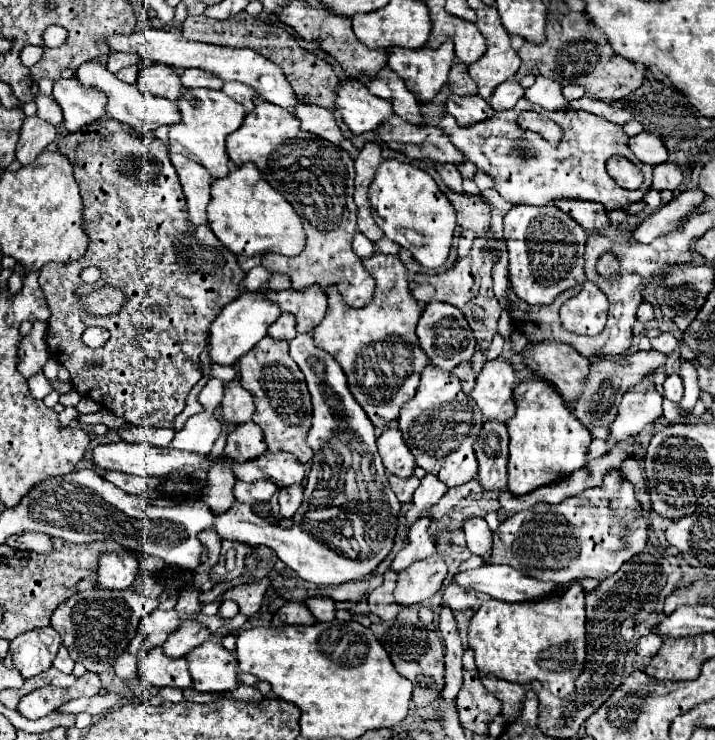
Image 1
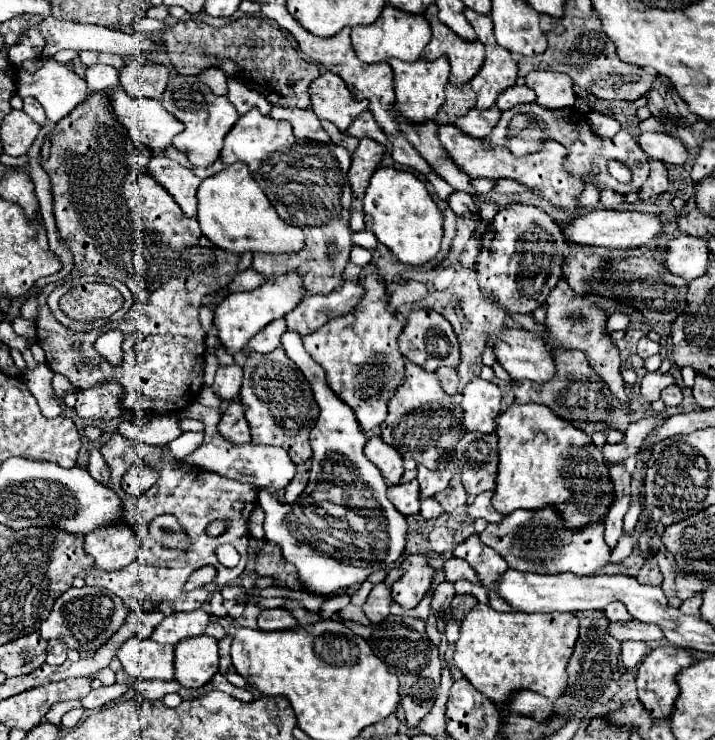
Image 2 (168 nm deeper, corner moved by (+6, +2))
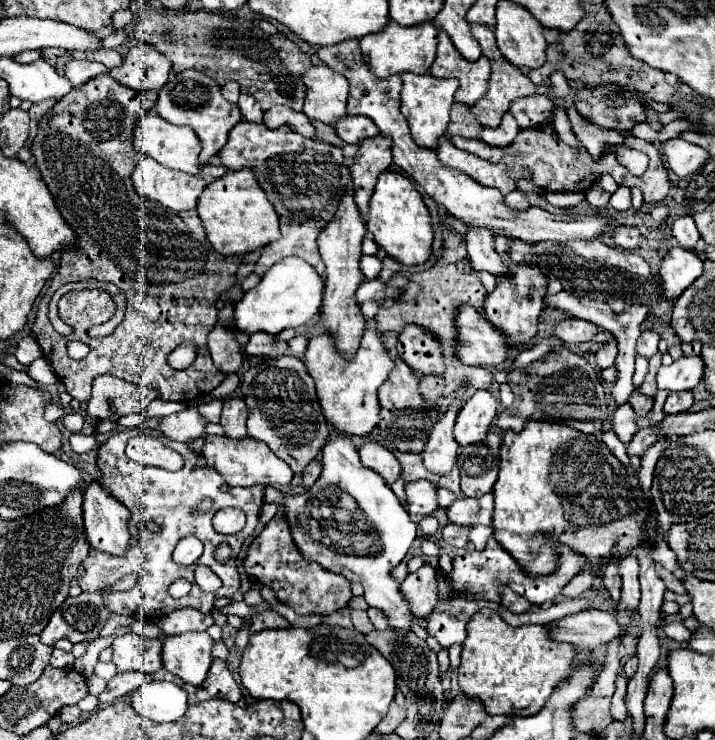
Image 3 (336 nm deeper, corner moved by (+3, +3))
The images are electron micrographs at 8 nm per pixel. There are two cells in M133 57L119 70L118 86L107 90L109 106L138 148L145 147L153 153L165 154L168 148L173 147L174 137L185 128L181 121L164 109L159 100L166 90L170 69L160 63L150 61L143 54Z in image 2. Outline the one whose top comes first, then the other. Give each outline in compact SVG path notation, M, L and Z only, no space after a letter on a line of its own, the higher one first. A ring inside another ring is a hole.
M139 54L119 70L118 86L137 98L159 100L166 90L170 69Z
M120 86L107 90L109 95L109 106L113 114L124 125L129 133L129 138L140 147L150 150L153 153L165 154L168 148L173 147L173 140L176 135L184 131L184 125L174 115L168 113L162 102L155 99L137 98L125 93Z

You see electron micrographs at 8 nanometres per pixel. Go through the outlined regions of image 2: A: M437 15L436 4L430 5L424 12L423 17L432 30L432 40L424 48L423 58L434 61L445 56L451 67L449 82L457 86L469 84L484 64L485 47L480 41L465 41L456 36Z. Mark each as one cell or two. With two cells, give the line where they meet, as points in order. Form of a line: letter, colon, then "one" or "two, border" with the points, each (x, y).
A: one

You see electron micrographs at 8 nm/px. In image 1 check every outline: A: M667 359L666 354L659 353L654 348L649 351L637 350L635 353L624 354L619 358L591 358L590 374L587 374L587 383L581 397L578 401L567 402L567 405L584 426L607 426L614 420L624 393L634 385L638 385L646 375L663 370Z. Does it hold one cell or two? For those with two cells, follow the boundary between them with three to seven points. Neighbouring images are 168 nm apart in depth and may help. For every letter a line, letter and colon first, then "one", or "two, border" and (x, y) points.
A: one

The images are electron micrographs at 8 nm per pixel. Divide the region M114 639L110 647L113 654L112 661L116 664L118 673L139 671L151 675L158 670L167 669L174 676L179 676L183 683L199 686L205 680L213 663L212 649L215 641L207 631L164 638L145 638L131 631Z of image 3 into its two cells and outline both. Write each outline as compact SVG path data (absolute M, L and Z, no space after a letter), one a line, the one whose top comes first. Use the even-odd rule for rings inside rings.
M131 631L114 639L110 647L118 673L139 671L151 675L164 670L163 638L145 638Z
M207 631L164 637L162 651L164 669L167 669L174 676L179 676L183 683L199 686L205 680L213 663L213 645L215 645L215 641L207 634Z

